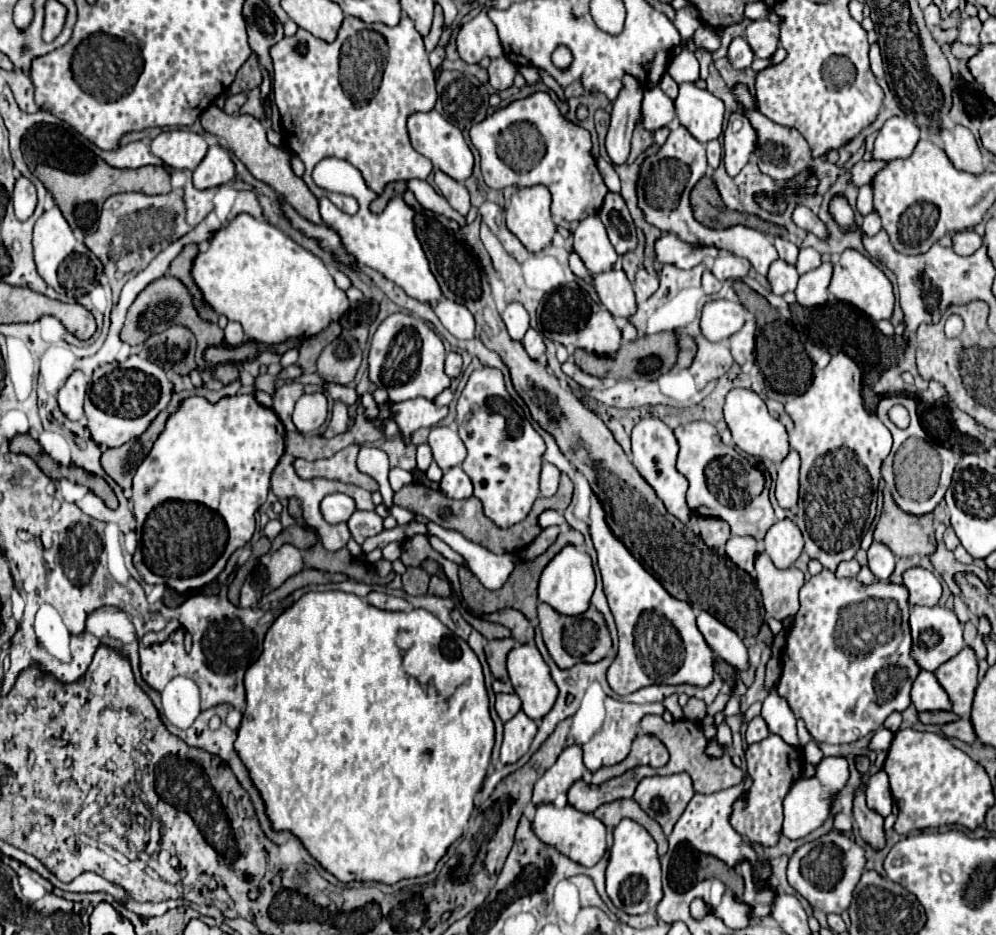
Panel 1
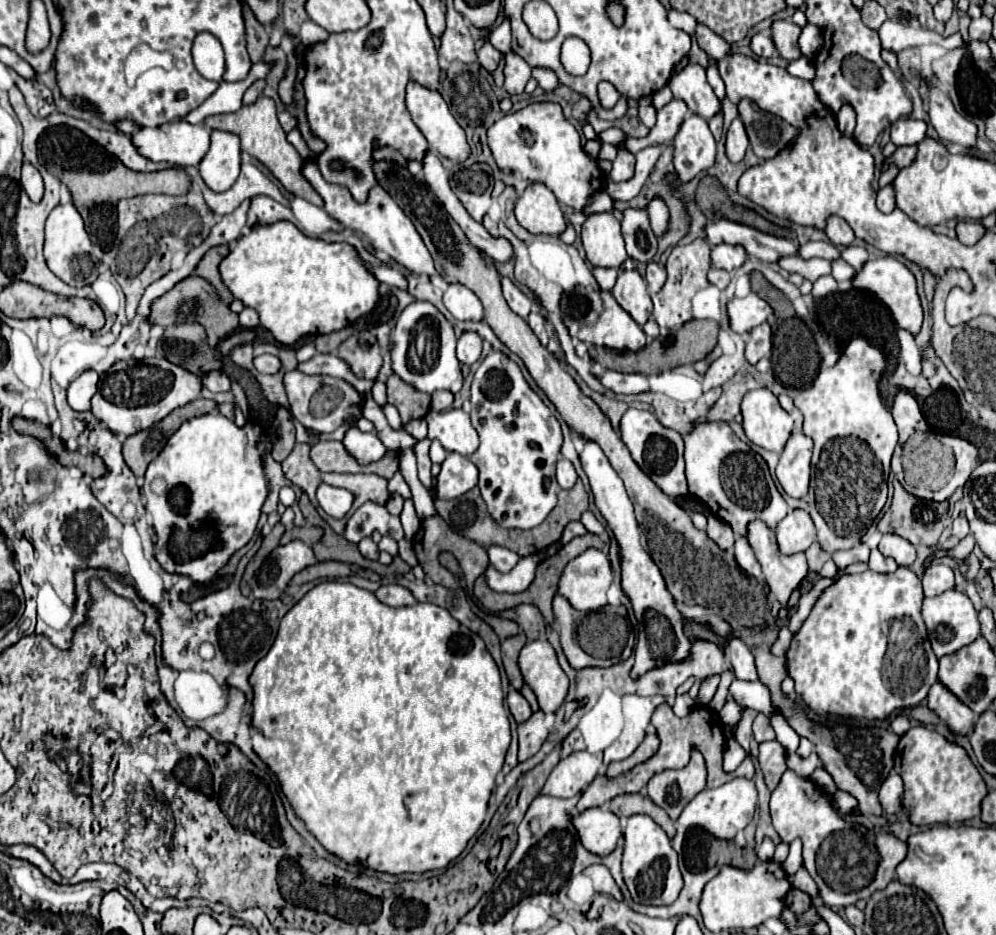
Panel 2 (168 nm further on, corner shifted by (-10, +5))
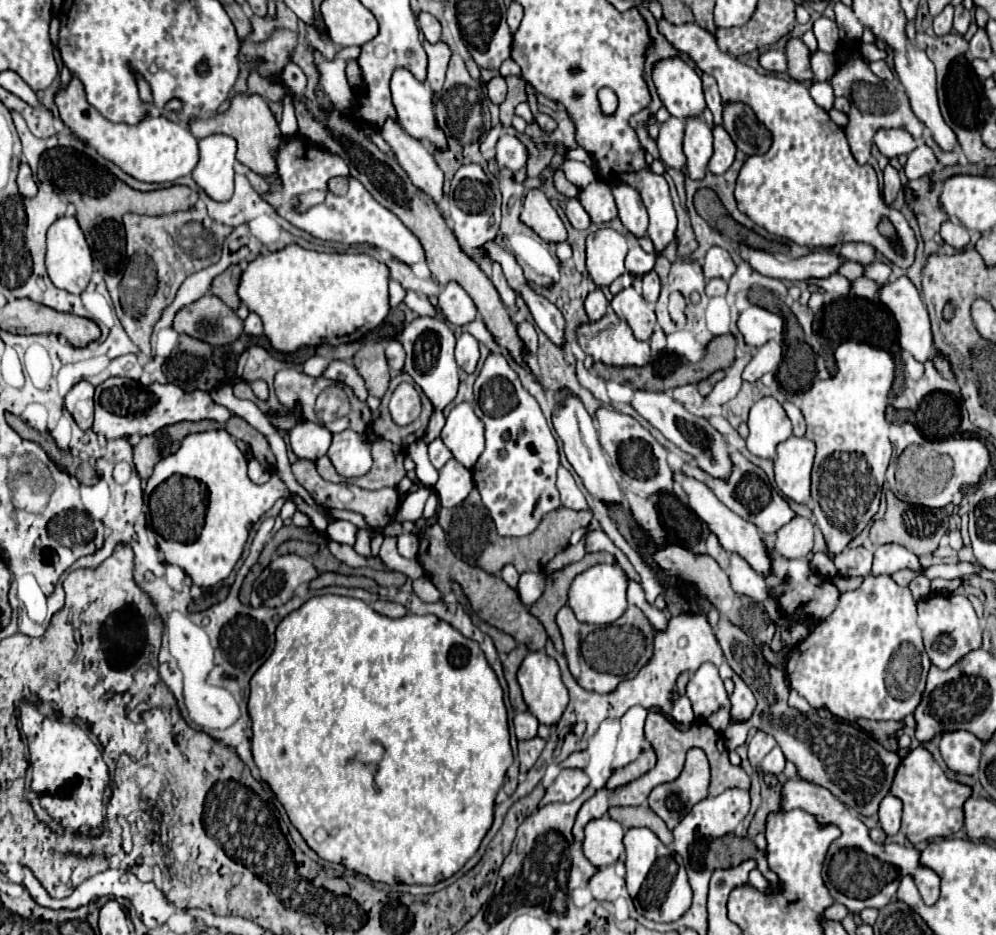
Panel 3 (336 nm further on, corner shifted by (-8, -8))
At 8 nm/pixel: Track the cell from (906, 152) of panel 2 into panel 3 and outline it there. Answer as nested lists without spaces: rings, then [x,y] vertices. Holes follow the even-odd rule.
[[[919,141],[917,149],[909,153],[909,159],[905,163],[905,175],[909,179],[919,179],[923,175],[929,175],[939,165],[935,153],[931,147],[927,147],[923,141]]]

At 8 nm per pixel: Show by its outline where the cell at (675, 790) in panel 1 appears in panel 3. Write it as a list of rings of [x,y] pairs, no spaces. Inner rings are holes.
[[[693,749],[687,755],[683,773],[671,781],[657,785],[649,795],[649,807],[675,829],[679,821],[693,809],[695,803],[707,797],[709,789],[709,763],[701,749]]]

